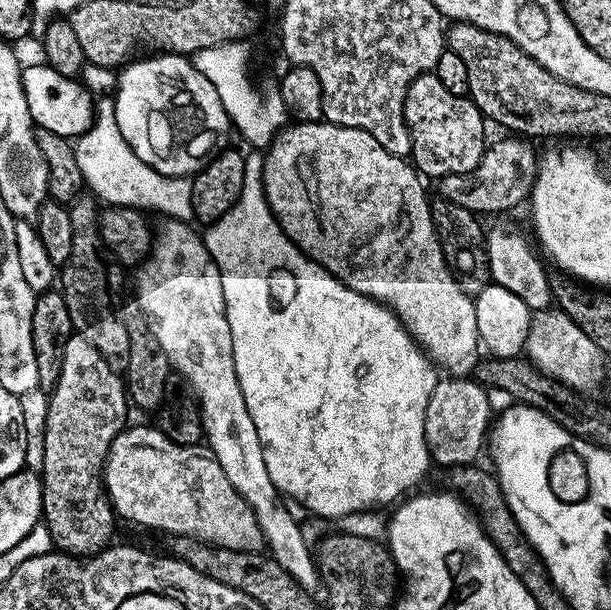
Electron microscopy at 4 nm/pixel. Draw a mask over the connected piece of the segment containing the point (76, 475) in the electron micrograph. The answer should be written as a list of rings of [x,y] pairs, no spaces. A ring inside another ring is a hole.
[[[116,385],[110,391],[96,393],[92,401],[78,393],[76,407],[60,413],[56,403],[48,403],[46,430],[42,433],[42,516],[52,535],[54,549],[79,559],[93,557],[111,544],[116,514],[106,496],[104,466],[106,453],[115,435],[127,428],[126,386]]]

